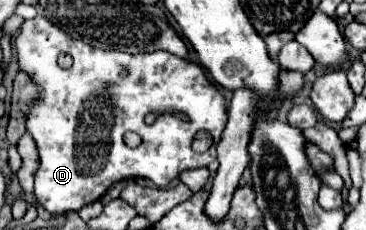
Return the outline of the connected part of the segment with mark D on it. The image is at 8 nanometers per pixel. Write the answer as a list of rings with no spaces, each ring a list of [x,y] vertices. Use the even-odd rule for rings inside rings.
[[[35,16],[25,20],[17,38],[17,64],[19,70],[29,74],[31,80],[41,88],[41,94],[35,98],[27,114],[27,132],[37,142],[39,150],[39,170],[35,174],[35,196],[37,202],[51,214],[55,212],[77,212],[83,206],[101,200],[105,192],[125,178],[149,178],[155,186],[167,186],[181,170],[207,166],[215,160],[215,148],[225,128],[225,98],[221,92],[207,80],[199,64],[187,62],[185,58],[173,56],[165,50],[151,54],[127,54],[117,50],[99,50],[85,42],[69,38],[61,28],[49,22],[45,16]],[[65,52],[73,56],[73,66],[63,70],[57,64],[57,56]],[[127,68],[127,76],[121,76],[121,70]],[[175,112],[181,112],[185,118],[177,118]],[[147,114],[159,114],[151,126],[145,124]],[[131,130],[141,136],[137,148],[129,148],[123,142],[123,134]],[[197,132],[209,132],[213,136],[213,148],[205,154],[195,154],[191,142]]]

